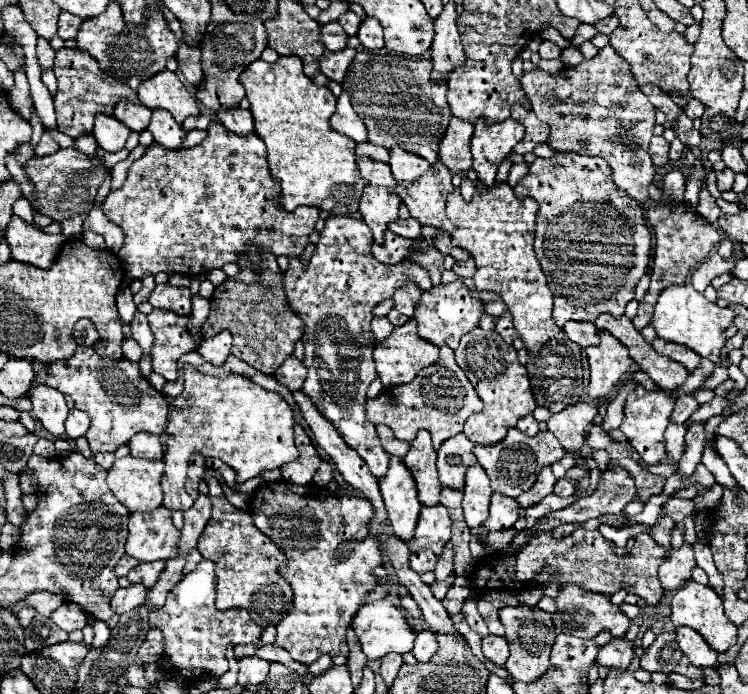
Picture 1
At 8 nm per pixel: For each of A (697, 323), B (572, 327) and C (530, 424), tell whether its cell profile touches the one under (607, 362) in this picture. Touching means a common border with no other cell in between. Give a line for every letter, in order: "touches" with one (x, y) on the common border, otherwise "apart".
A: apart
B: touches (597, 343)
C: apart

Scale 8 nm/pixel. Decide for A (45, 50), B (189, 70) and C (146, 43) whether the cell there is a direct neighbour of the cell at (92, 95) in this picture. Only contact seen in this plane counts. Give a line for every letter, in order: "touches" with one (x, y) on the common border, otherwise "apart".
A: touches (53, 60)
B: apart
C: touches (106, 72)

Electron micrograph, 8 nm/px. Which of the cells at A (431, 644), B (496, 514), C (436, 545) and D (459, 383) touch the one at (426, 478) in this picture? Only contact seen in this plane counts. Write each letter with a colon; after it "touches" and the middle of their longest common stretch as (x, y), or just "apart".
A: apart
B: apart
C: touches (431, 505)
D: touches (430, 437)

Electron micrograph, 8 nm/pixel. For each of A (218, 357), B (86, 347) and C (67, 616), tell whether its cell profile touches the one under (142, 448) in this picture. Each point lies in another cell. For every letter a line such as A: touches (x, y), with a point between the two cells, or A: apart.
A: apart
B: touches (145, 432)
C: apart

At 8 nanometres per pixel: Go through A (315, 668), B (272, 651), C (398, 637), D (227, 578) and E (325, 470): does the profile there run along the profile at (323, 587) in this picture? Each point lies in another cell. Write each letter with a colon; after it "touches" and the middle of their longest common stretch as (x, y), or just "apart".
A: touches (320, 656)
B: touches (290, 654)
C: touches (355, 613)
D: touches (280, 566)
E: touches (319, 485)

